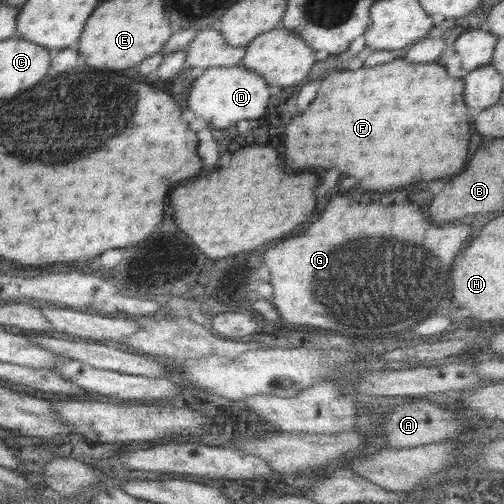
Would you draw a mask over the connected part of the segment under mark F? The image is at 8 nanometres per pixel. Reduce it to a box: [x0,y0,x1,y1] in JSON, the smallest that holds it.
[286,60,470,190]

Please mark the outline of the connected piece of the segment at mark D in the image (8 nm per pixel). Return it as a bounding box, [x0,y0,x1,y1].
[188,64,270,128]

